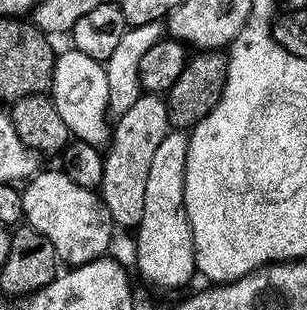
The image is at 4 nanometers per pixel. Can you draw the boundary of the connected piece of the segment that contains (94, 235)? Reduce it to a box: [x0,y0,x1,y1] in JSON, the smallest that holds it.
[21,170,115,266]

